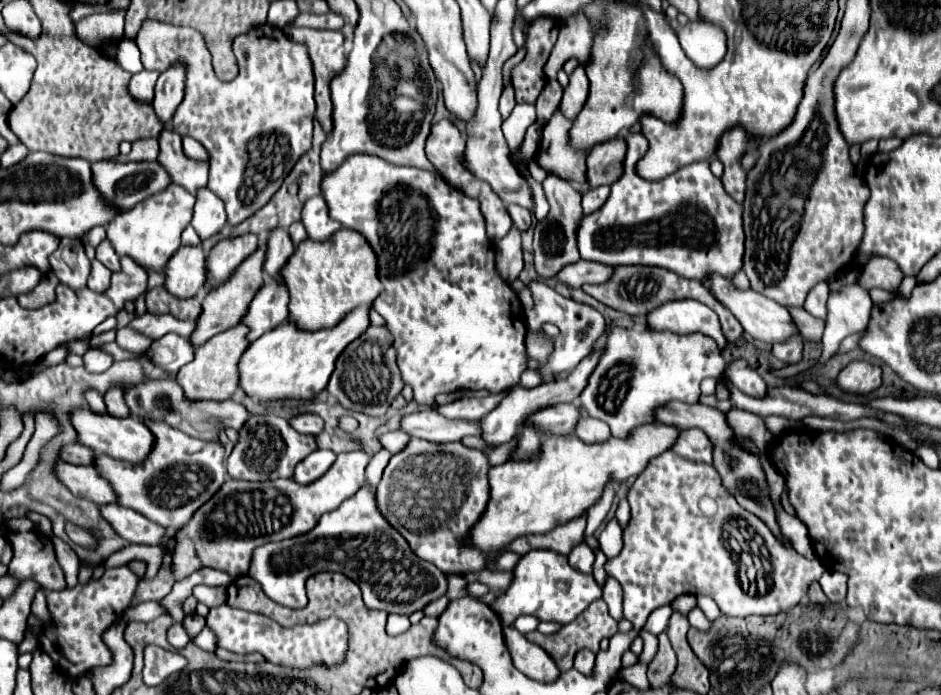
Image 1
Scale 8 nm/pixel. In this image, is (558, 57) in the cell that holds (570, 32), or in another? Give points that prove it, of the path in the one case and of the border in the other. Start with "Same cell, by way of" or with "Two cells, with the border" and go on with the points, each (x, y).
Same cell, by way of (564, 45)

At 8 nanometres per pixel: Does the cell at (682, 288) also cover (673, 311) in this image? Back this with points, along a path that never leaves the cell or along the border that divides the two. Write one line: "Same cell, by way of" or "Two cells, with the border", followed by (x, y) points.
Two cells, with the border (647, 315), (652, 310), (662, 306), (662, 304), (671, 301), (699, 300), (718, 315), (722, 334), (726, 337), (729, 345)

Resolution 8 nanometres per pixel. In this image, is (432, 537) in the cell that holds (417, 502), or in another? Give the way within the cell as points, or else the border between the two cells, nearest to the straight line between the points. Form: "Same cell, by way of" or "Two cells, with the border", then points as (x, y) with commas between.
Same cell, by way of (427, 518)

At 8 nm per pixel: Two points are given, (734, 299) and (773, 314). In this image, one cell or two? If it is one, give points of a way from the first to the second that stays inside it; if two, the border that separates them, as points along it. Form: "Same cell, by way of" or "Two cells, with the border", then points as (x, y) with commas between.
Same cell, by way of (754, 307)

